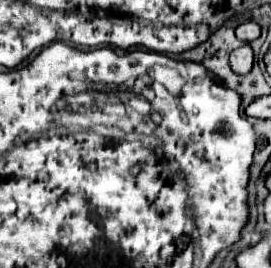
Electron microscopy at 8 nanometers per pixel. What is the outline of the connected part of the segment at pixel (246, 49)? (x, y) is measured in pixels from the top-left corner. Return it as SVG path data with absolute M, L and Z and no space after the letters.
M248 44L236 48L230 54L230 66L236 74L248 74L252 70L252 62L254 62L254 52Z

